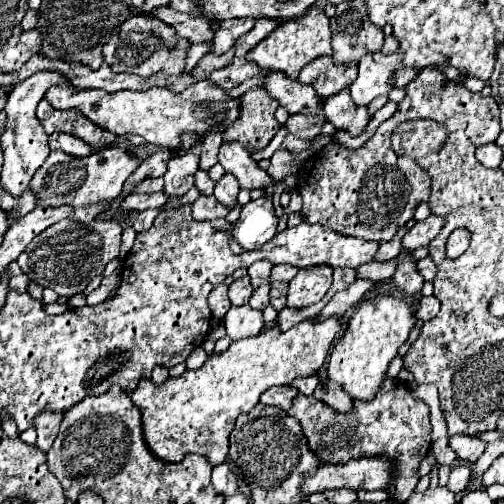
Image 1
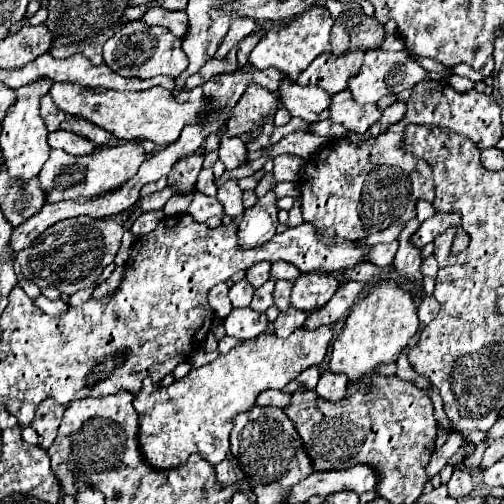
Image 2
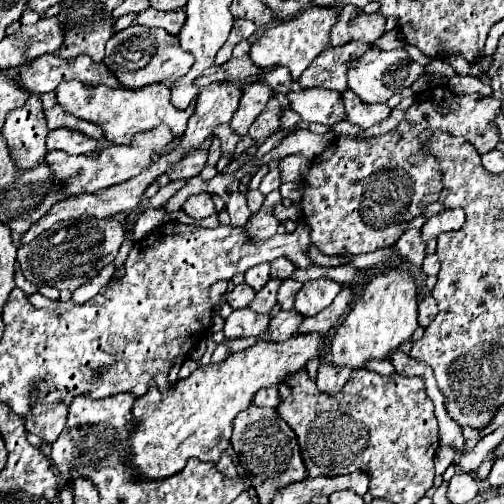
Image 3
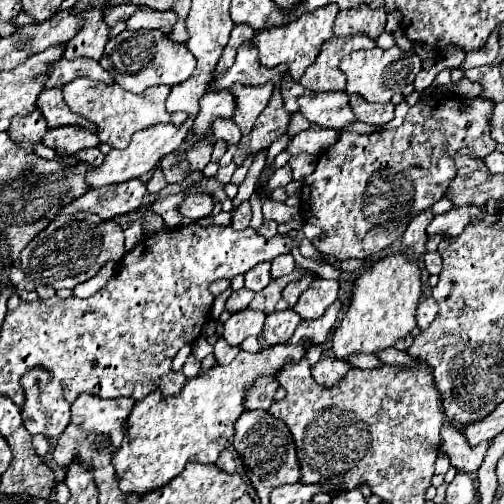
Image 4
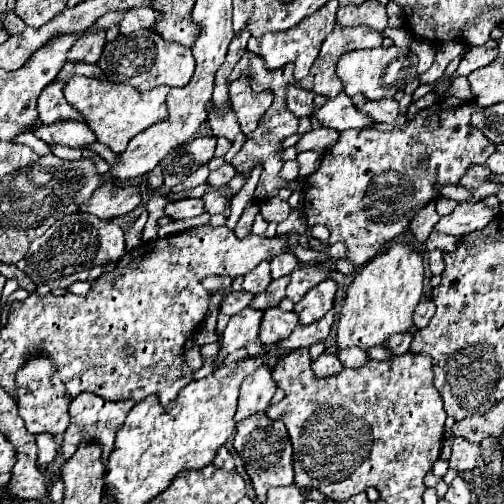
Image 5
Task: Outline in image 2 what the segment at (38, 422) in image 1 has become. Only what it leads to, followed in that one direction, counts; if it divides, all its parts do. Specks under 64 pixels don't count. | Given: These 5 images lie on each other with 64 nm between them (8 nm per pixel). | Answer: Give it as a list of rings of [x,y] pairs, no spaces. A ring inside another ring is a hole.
[[[46,400],[42,402],[42,406],[38,406],[36,410],[36,416],[32,420],[32,428],[38,432],[40,436],[40,442],[38,446],[48,450],[58,434],[58,426],[62,422],[62,414],[64,414],[64,408],[60,404],[56,404],[54,400]]]

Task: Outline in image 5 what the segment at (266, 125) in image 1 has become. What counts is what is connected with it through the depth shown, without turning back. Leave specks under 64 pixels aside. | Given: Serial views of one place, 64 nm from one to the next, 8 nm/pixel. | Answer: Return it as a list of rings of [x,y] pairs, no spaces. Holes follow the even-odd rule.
[[[240,78],[230,84],[230,100],[232,100],[232,110],[242,128],[242,134],[248,136],[258,126],[258,120],[262,118],[262,114],[270,108],[272,94],[266,94],[266,92],[256,94],[252,92],[248,80]]]

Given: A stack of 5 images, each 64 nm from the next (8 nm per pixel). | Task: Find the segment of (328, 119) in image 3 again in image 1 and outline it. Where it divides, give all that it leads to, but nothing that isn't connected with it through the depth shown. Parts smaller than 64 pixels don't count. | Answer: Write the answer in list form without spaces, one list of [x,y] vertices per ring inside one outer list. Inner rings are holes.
[[[270,70],[264,76],[262,88],[274,100],[278,100],[280,106],[284,106],[290,114],[316,112],[318,104],[322,102],[322,98],[314,92],[314,88],[310,88],[308,84],[300,84],[298,80],[292,80],[284,76],[284,72],[276,72],[276,70]]]

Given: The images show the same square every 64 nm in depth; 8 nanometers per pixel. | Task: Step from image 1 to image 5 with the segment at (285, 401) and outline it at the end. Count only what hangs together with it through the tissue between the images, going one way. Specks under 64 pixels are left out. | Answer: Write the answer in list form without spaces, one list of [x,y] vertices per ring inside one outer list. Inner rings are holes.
[[[260,368],[252,376],[246,376],[240,386],[240,400],[238,400],[238,412],[234,416],[236,422],[244,420],[250,414],[256,414],[260,410],[266,412],[270,406],[270,400],[276,392],[276,382],[272,380],[270,368]]]

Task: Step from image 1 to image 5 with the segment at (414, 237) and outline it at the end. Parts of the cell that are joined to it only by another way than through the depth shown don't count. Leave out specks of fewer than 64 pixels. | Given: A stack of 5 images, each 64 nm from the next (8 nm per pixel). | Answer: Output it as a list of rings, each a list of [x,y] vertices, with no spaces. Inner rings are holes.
[[[460,202],[452,214],[440,218],[434,230],[462,238],[468,232],[484,228],[484,224],[488,224],[498,212],[500,210],[492,212],[484,202]]]

